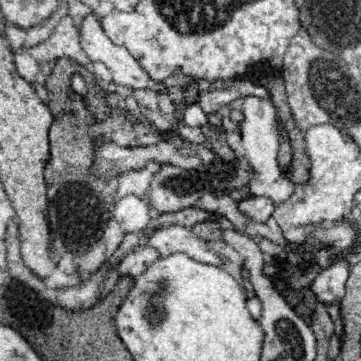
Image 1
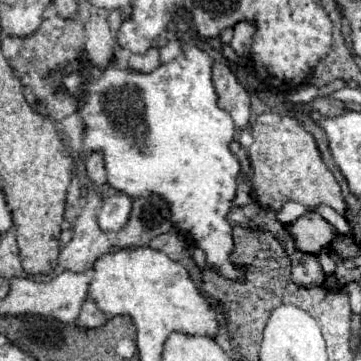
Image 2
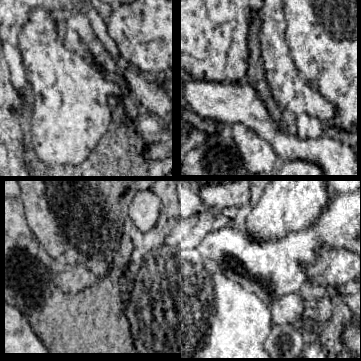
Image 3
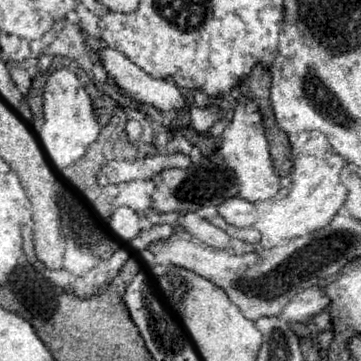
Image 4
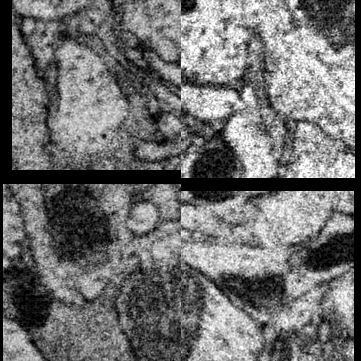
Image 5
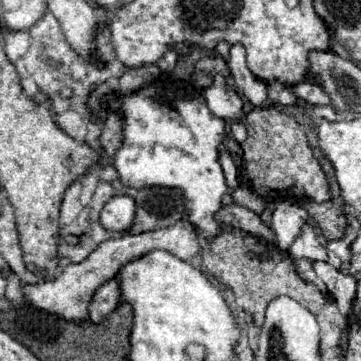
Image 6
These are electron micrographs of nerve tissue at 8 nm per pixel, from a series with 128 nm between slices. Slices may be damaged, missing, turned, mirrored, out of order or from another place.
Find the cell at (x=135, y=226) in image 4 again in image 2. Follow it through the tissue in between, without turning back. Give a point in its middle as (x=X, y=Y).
(x=114, y=212)

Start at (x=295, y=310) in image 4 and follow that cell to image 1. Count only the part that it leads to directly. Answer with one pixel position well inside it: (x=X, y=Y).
(x=330, y=286)

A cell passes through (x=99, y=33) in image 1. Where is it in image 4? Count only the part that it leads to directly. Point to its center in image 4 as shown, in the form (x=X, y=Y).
(x=163, y=95)

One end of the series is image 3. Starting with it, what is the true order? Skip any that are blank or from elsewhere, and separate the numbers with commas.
3, 5, 4, 1, 6, 2

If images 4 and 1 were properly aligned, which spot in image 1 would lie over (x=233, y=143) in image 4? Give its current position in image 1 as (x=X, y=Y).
(x=243, y=134)

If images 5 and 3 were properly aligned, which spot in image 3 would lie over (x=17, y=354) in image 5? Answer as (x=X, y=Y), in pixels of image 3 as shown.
(x=19, y=342)

